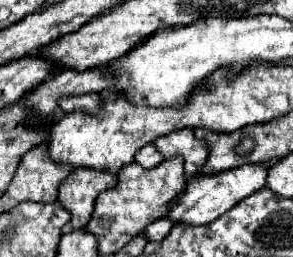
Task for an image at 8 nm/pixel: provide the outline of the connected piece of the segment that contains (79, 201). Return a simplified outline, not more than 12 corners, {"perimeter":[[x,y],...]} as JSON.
{"perimeter":[[73,170],[57,202],[71,212],[63,234],[87,226],[95,198],[115,174]]}

